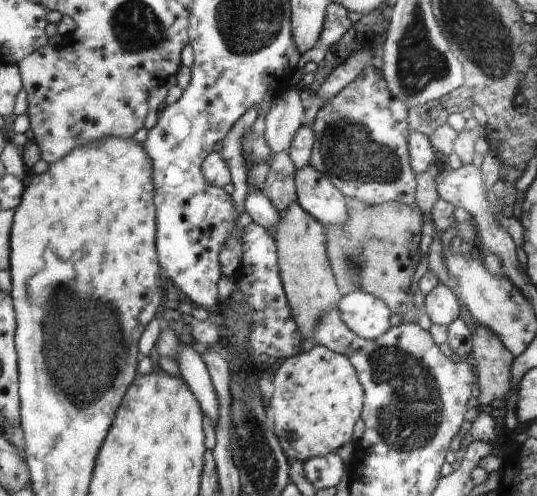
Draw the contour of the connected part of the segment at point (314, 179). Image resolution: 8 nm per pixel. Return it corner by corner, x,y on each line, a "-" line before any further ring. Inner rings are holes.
310,164
295,171
294,183
297,201
320,223
342,225
348,219
345,196

